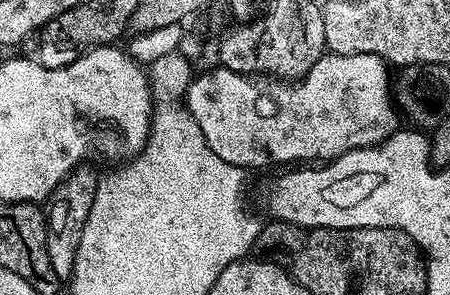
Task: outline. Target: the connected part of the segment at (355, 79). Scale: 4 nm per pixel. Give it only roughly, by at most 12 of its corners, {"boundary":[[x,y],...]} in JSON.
{"boundary":[[324,53],[292,83],[215,65],[187,112],[244,169],[400,130],[388,64]]}

